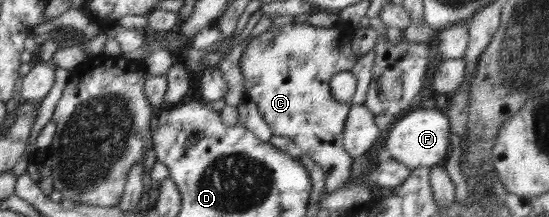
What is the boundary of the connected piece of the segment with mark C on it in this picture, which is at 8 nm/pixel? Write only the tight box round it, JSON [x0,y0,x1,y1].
[240,20,359,194]

